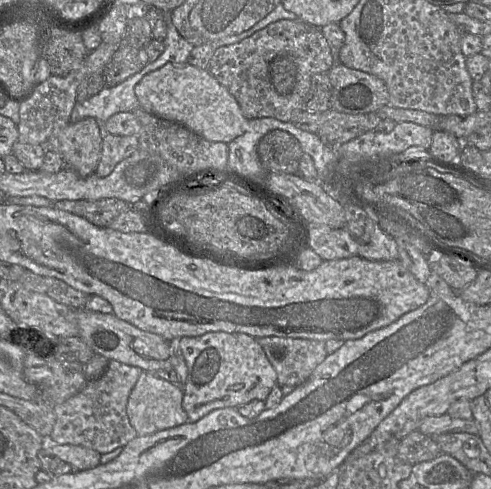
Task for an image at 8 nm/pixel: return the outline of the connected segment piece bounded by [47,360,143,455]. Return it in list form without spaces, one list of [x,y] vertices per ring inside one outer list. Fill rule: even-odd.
[[[110,360],[102,376],[65,402],[53,405],[56,421],[48,442],[84,446],[100,455],[126,446],[137,436],[127,415],[127,403],[142,372],[139,367]]]

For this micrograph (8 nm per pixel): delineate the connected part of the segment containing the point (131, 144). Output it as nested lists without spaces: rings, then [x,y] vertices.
[[[106,134],[102,140],[102,152],[95,174],[106,177],[116,165],[139,148],[138,135],[119,136]]]

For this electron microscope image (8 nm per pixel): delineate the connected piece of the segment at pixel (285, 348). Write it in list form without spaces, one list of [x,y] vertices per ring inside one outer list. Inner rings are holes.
[[[278,336],[256,340],[275,369],[280,387],[302,385],[328,355],[325,341]]]

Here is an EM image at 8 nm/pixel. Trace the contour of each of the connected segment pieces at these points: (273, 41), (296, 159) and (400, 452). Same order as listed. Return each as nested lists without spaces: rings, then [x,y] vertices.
[[[299,19],[279,20],[240,42],[218,47],[208,71],[236,99],[248,119],[275,118],[291,122],[303,111],[313,75],[328,73],[335,60],[320,28]]]
[[[276,129],[260,139],[257,153],[268,173],[298,174],[304,152],[295,137]]]
[[[412,431],[398,443],[397,455],[404,463],[415,465],[435,459],[441,454],[433,437]]]

